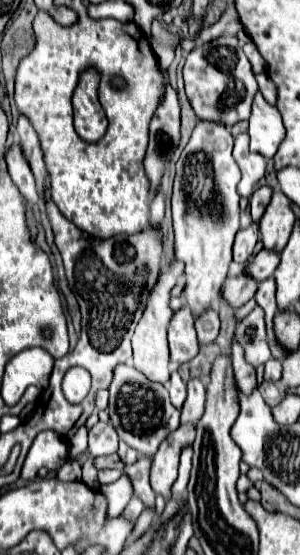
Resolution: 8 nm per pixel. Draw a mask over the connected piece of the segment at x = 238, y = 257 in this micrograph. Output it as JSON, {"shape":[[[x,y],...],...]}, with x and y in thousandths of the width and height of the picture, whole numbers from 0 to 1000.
{"shape":[[[833,404],[820,414],[800,414],[780,432],[780,472],[813,476],[860,436],[860,404]]]}

